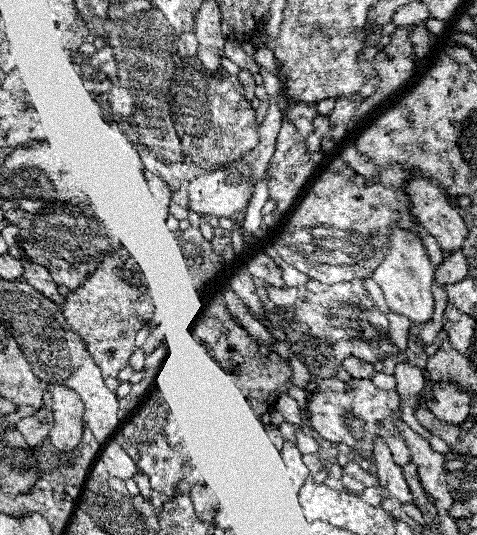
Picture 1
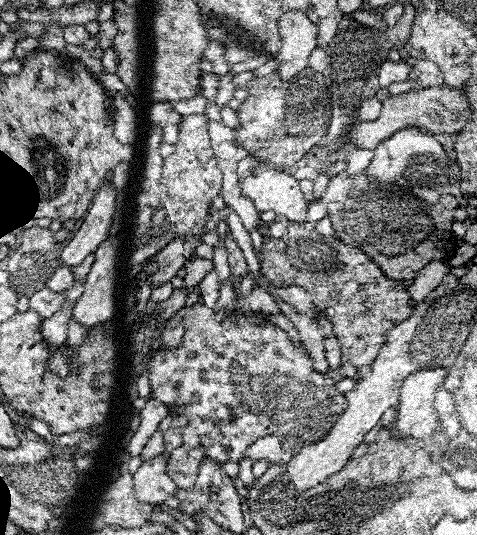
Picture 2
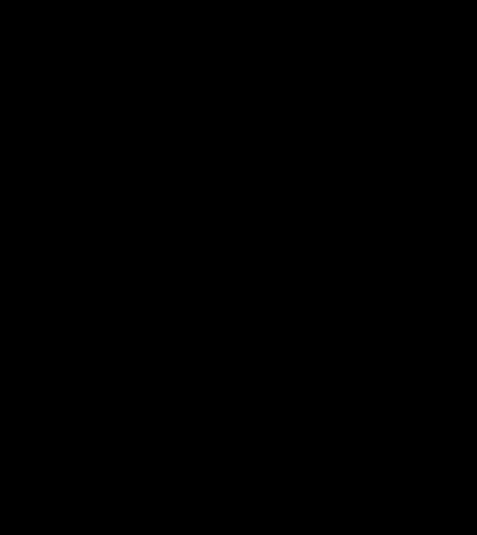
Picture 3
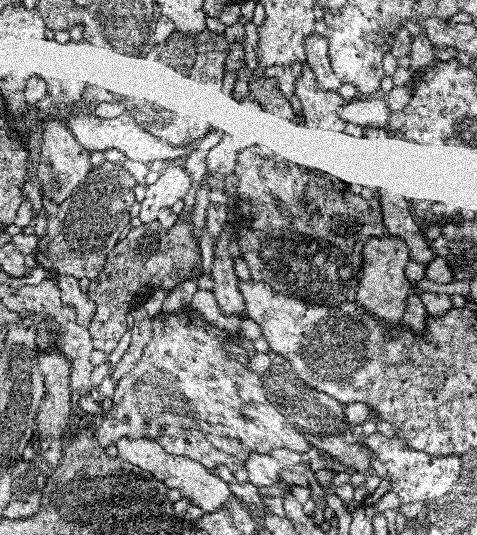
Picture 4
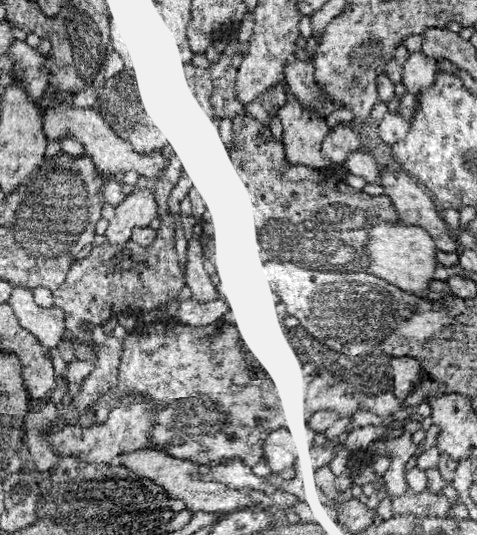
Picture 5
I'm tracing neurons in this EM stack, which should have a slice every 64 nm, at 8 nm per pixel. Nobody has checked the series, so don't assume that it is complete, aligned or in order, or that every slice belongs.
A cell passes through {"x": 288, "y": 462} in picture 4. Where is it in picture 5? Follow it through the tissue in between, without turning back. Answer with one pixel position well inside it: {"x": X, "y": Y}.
{"x": 322, "y": 421}

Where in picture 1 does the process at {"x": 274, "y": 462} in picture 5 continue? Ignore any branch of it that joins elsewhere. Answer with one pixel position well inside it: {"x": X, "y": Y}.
{"x": 274, "y": 435}

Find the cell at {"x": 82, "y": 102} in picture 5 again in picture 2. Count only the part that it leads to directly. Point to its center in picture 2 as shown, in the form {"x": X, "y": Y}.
{"x": 369, "y": 111}

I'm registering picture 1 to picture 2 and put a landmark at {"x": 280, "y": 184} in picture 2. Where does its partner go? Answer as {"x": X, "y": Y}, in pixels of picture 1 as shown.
{"x": 204, "y": 188}

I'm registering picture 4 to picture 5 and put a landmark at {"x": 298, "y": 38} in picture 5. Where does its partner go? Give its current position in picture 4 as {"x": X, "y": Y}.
{"x": 309, "y": 8}

